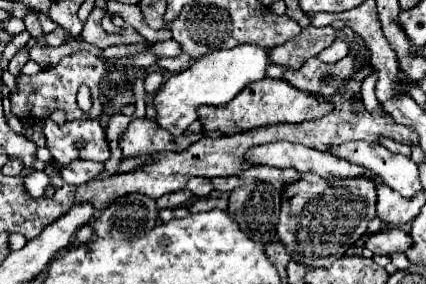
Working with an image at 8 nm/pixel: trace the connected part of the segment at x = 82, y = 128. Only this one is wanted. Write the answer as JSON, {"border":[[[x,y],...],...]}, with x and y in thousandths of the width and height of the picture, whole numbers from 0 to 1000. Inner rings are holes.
{"border":[[[113,419],[113,426],[103,426],[103,482],[108,482],[117,539],[127,546],[131,574],[141,574],[141,581],[160,581],[174,560],[211,560],[211,567],[244,574],[258,553],[249,461],[230,419],[155,426],[150,440],[131,440],[122,419]]]}

